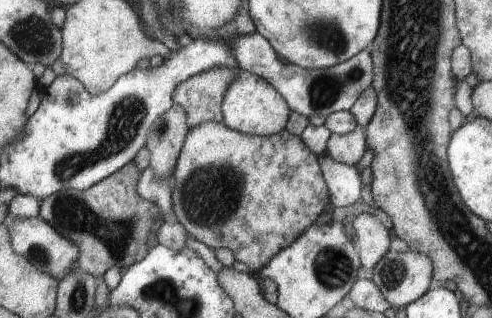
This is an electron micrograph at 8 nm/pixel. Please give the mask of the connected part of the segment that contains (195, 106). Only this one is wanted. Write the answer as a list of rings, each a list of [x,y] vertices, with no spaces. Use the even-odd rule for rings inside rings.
[[[211,68],[179,82],[174,91],[174,104],[186,108],[187,126],[195,128],[203,122],[222,122],[223,94],[237,78],[240,68]]]

